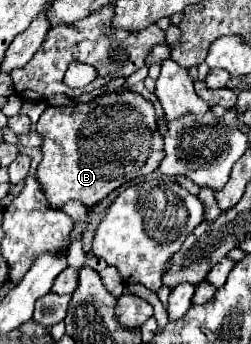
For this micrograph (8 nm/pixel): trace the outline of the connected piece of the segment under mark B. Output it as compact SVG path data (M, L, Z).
M114 92L102 94L88 104L68 104L68 106L48 106L36 130L44 136L42 140L42 162L38 166L38 180L44 186L44 194L52 208L60 208L68 200L80 200L84 206L94 206L104 200L112 190L128 184L134 178L152 174L164 152L162 152L162 136L158 134L158 122L154 114L154 106L148 98L138 92Z

